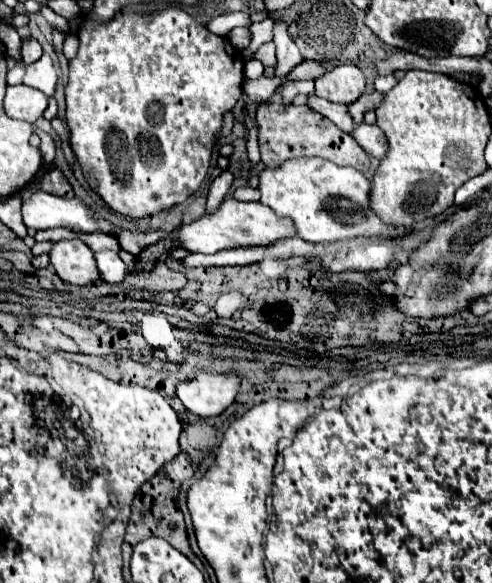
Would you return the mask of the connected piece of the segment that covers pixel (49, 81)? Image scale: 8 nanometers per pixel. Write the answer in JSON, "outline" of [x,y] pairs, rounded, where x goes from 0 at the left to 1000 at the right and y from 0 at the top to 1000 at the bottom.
{"outline":[[[85,94],[73,108],[57,111],[45,142],[57,146],[57,149],[69,149],[69,153],[81,153],[98,166],[110,166],[118,132],[114,132],[114,122],[110,122],[102,94]]]}

